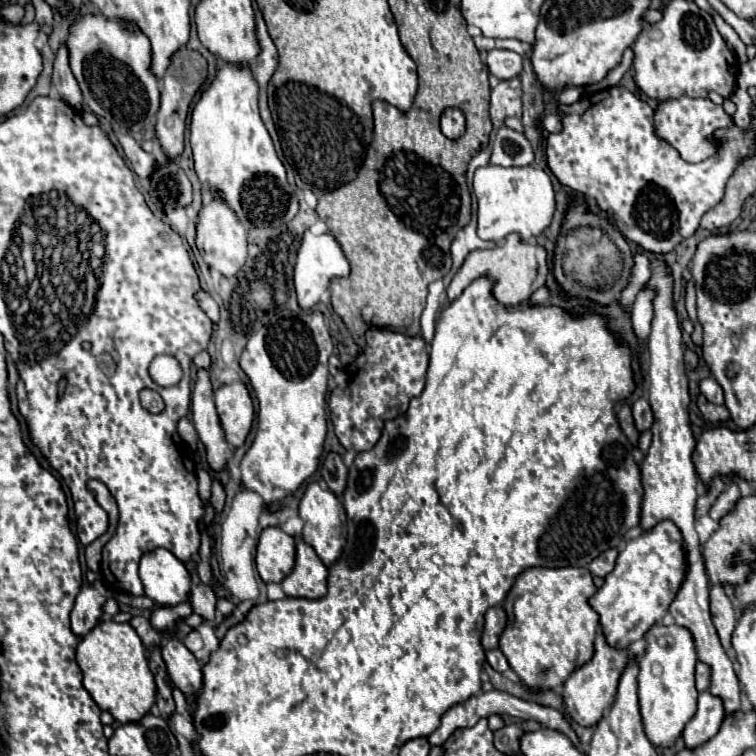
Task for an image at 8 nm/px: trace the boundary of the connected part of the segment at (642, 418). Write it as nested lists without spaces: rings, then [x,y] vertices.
[[[637,398],[633,402],[633,418],[635,418],[635,426],[639,432],[649,430],[653,426],[655,418],[653,418],[653,410],[651,410],[647,398]]]

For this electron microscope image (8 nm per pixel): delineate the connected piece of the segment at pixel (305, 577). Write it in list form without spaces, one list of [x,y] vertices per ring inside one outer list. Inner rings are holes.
[[[297,538],[297,558],[293,572],[281,582],[281,588],[291,598],[317,600],[327,594],[327,568],[315,550]]]

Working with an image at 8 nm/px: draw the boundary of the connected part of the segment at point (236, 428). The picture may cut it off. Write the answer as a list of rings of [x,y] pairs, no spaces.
[[[241,380],[223,384],[215,390],[215,406],[225,430],[225,438],[233,448],[239,448],[253,424],[253,400]]]

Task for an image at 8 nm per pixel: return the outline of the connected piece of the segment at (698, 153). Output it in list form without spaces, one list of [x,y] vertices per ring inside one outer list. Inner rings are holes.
[[[679,98],[665,100],[655,108],[655,128],[657,136],[667,140],[687,162],[701,162],[717,152],[717,146],[709,142],[717,128],[731,126],[733,120],[723,112],[723,106],[713,104],[709,98]]]

